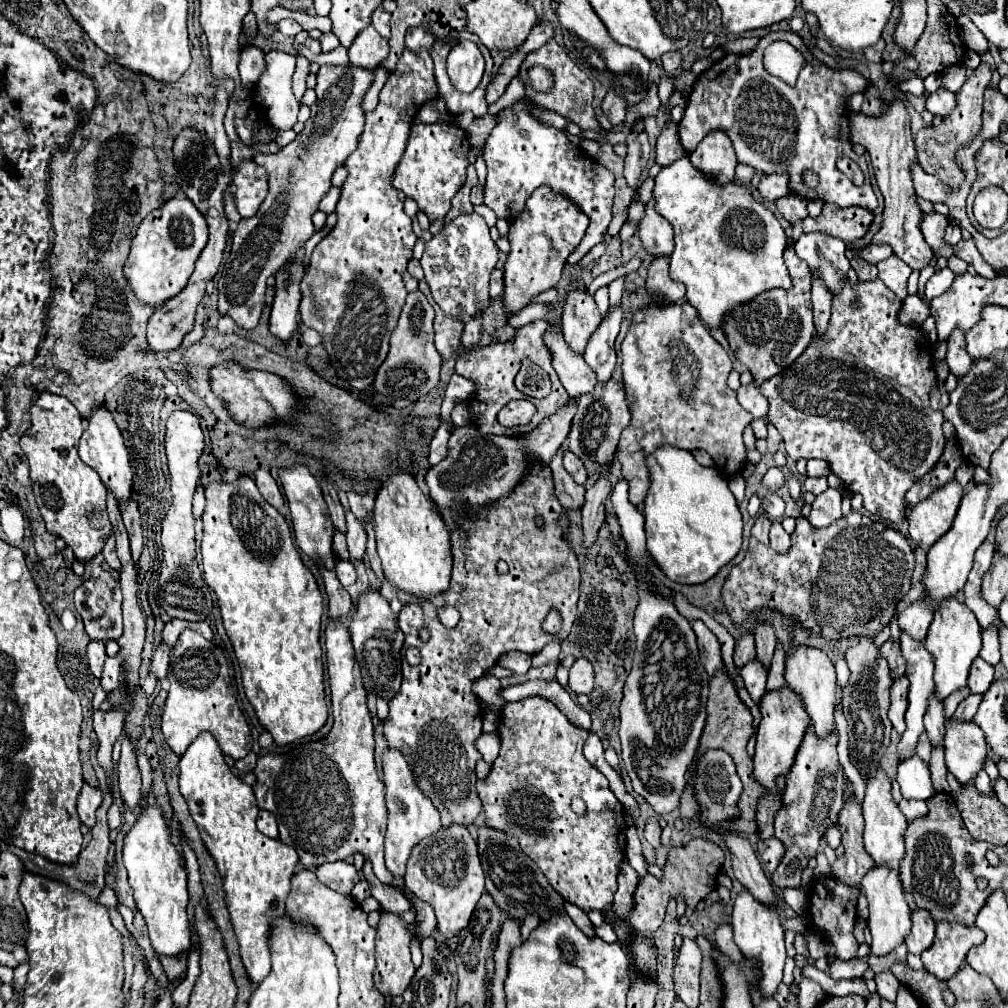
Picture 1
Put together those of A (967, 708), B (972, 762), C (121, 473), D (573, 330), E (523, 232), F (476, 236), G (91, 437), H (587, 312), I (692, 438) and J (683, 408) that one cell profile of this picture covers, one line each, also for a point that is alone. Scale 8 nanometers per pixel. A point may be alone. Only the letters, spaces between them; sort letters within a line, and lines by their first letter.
A
B
C G
D H
E
F
I J

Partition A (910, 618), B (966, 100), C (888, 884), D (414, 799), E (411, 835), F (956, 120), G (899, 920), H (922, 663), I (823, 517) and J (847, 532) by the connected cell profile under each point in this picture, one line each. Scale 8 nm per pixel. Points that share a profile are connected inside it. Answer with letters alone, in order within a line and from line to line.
A
B F
C G
D E
H
I
J

